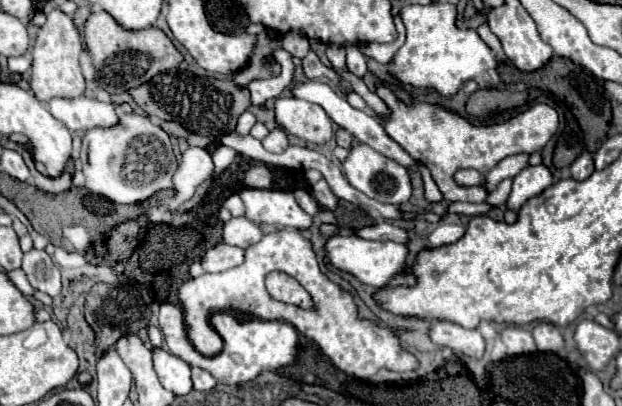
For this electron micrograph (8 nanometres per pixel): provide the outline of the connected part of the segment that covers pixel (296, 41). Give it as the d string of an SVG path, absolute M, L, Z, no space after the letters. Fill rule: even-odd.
M288 32L282 38L282 48L296 58L304 58L310 52L310 42L302 32Z

